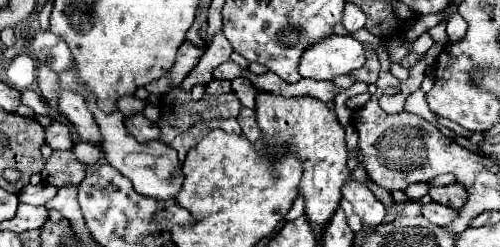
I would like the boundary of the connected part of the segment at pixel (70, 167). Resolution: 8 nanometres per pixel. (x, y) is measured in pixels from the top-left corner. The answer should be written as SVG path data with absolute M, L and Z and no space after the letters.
M53 152L41 170L41 178L47 184L53 184L57 188L79 184L85 176L85 164L81 164L71 152Z

